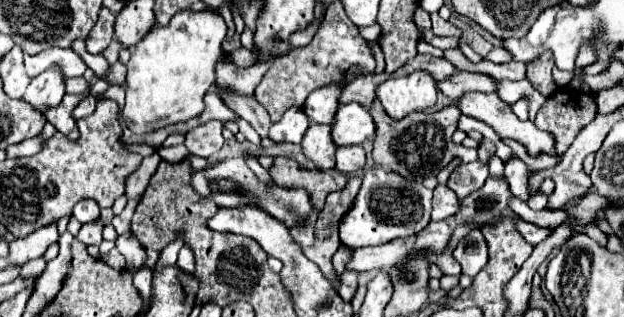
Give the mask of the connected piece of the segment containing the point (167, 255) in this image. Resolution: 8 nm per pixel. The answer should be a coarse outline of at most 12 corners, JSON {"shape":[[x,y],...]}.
{"shape":[[183,238],[165,246],[159,256],[157,270],[173,266],[177,262],[177,252],[183,248]]}

